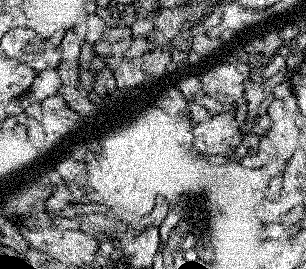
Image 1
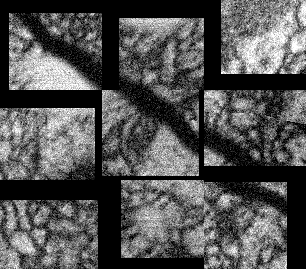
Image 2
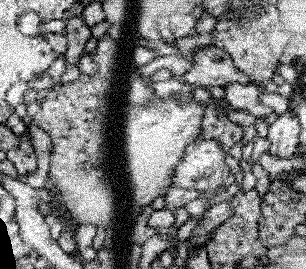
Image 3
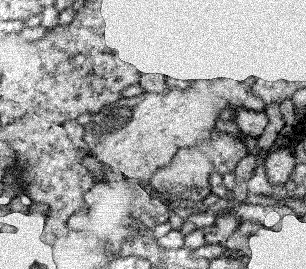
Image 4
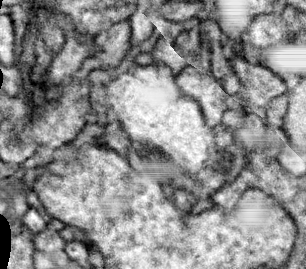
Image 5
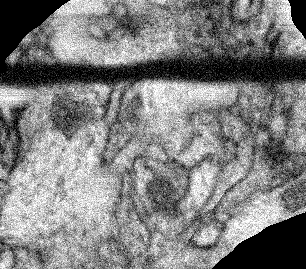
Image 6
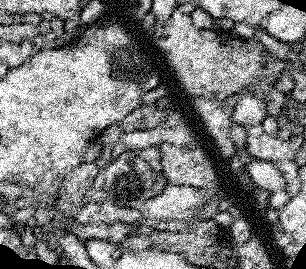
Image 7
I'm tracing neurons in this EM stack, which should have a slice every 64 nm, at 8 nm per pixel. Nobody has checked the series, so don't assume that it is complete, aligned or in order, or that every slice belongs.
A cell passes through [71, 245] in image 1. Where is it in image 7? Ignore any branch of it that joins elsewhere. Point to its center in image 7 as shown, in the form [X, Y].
[48, 110]

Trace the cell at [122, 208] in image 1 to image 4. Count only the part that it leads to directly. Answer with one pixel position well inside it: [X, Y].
[132, 139]

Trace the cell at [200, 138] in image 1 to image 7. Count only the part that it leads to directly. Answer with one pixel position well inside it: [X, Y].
[195, 168]

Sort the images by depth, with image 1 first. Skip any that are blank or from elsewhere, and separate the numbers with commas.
1, 2, 3, 4, 5, 6, 7

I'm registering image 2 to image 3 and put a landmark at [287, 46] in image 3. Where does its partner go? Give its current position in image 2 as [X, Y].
[298, 37]

